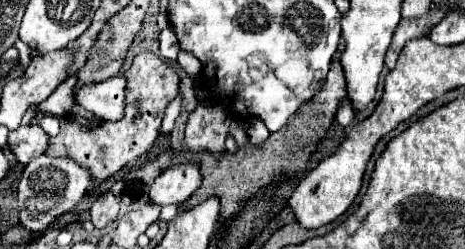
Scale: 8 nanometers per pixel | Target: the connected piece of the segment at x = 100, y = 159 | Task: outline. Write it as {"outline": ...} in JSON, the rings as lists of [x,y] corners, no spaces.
{"outline":[[[144,51],[138,53],[124,73],[126,77],[126,111],[120,121],[102,121],[94,127],[82,127],[72,115],[60,117],[60,133],[50,139],[50,147],[46,149],[48,155],[70,155],[84,167],[92,171],[94,183],[102,183],[104,179],[112,177],[118,169],[146,153],[160,133],[160,123],[164,117],[166,105],[178,95],[180,77],[174,67],[170,67],[164,59],[156,53]]]}

